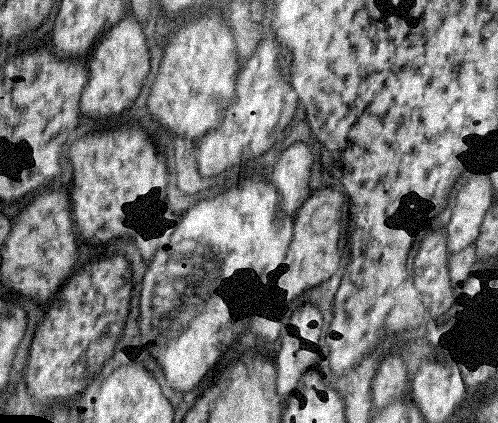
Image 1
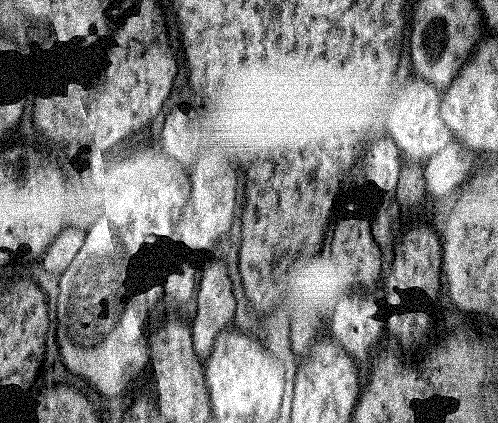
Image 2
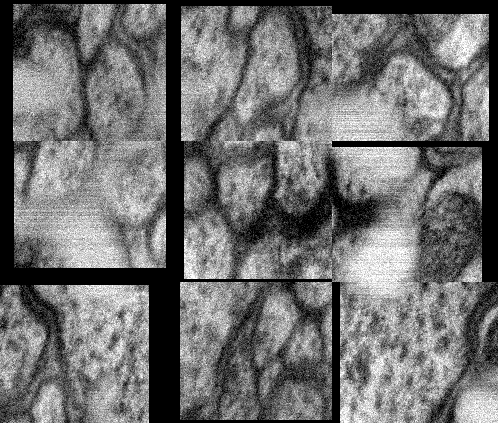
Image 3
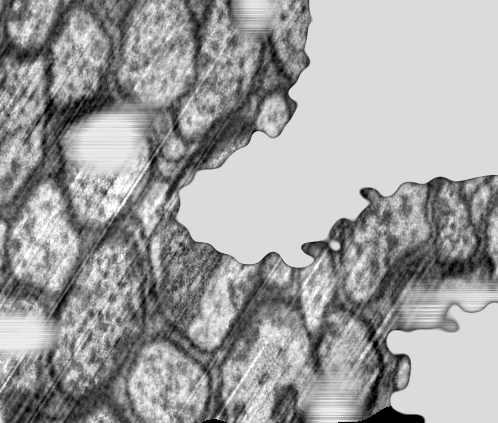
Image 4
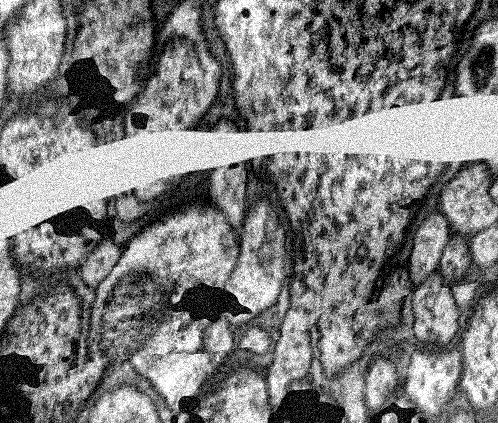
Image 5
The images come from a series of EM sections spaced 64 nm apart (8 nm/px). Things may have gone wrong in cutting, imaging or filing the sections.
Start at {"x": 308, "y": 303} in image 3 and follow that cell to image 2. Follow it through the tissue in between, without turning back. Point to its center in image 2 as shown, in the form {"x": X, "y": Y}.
{"x": 414, "y": 122}

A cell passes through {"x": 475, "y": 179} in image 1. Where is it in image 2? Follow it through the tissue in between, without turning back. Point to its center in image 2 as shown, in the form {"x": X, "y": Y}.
{"x": 381, "y": 166}

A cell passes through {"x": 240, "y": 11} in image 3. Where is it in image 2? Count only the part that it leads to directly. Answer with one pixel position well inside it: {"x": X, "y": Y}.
{"x": 181, "y": 138}

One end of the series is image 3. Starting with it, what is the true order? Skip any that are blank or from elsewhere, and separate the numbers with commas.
3, 4, 1, 5, 2

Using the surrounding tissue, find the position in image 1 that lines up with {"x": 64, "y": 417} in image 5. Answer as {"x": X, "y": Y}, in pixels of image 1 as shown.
{"x": 70, "y": 385}

